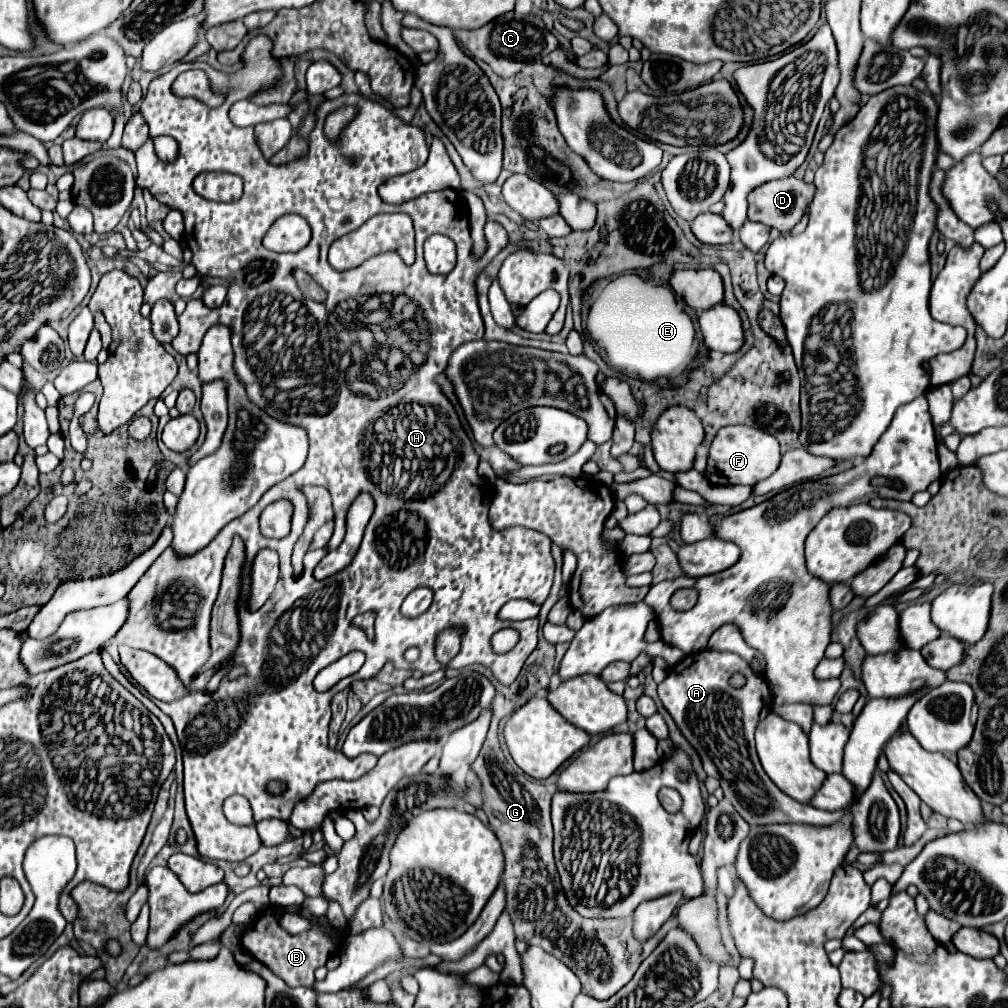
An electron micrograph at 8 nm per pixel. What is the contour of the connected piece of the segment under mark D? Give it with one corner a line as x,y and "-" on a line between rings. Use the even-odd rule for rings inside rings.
795,176
771,180
749,196
749,218
755,222
763,222
771,228
777,228
781,234
787,234
793,230
793,226
805,216
811,200
815,196
815,184
805,184
803,180
797,180

